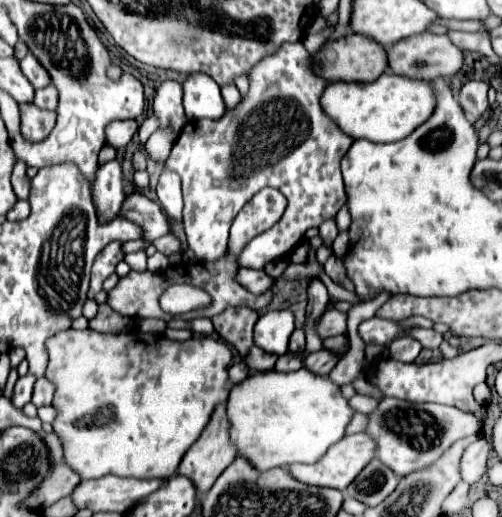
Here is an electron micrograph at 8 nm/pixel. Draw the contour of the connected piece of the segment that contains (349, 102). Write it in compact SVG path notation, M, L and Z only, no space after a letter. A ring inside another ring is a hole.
M382 73L372 83L330 83L322 95L322 107L326 115L346 135L352 135L352 139L364 137L376 143L404 139L432 115L434 105L436 95L428 83L394 73Z

